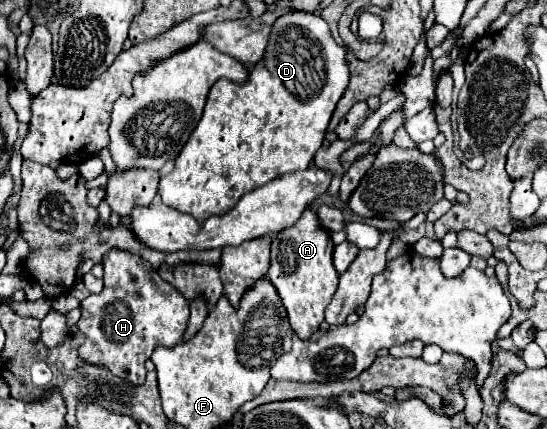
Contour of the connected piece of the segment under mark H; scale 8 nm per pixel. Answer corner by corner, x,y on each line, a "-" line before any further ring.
120,248
108,250
102,258
102,264
104,264
104,290
100,294
90,294
80,304
82,318
78,320
78,328
80,332
86,334
86,342
80,346
78,352
82,360
90,364
102,364
112,374
126,378
132,384
142,384
146,378
144,362
152,356
152,350
158,344
174,346
182,340
184,328
188,324
190,304
184,298
184,294
180,294
180,290
176,290
172,284
164,282
164,278
150,264
146,264
146,260
128,250

